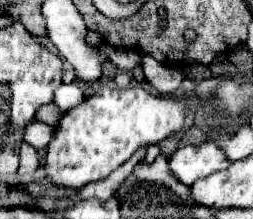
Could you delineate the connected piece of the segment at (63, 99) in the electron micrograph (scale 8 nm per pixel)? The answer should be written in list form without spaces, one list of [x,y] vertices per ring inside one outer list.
[[[62,84],[62,86],[56,90],[56,100],[54,100],[54,104],[66,112],[66,110],[72,110],[72,108],[74,108],[76,104],[80,104],[82,100],[84,100],[84,94],[82,94],[82,90],[80,90],[76,84]]]

